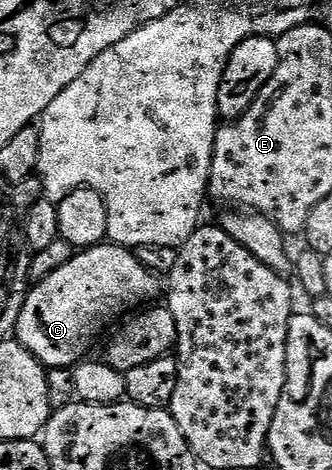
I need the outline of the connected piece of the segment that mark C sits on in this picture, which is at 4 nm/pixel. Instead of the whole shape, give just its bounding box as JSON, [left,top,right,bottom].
[16,241,159,369]

